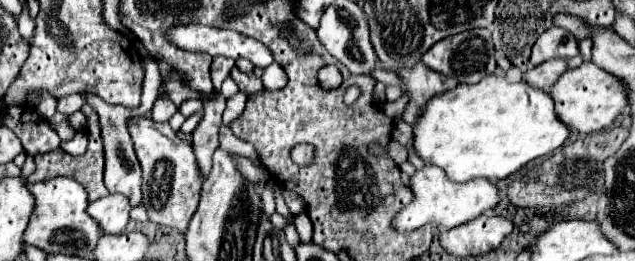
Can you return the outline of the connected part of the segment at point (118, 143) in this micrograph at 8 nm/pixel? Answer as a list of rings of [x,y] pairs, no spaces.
[[[84,93],[86,103],[100,115],[100,125],[102,125],[102,139],[104,139],[104,151],[106,151],[106,169],[104,169],[104,185],[108,187],[110,193],[122,193],[124,197],[128,197],[130,205],[136,207],[140,205],[142,199],[142,191],[140,191],[140,183],[142,183],[142,169],[140,163],[134,155],[134,147],[132,147],[132,139],[128,137],[128,117],[136,117],[140,115],[140,107],[138,109],[124,109],[120,105],[108,105],[106,101],[98,99],[92,93]]]

